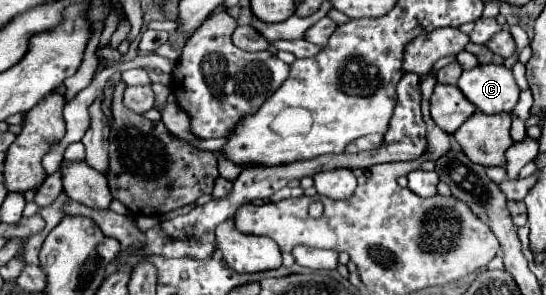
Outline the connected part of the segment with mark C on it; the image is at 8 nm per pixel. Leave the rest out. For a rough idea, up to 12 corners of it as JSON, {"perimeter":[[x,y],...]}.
{"perimeter":[[497,64],[463,70],[457,86],[485,114],[511,112],[521,92]]}

